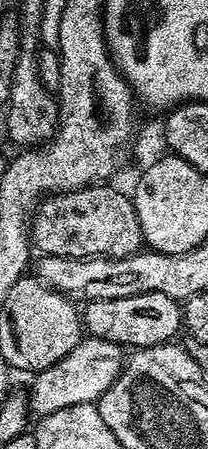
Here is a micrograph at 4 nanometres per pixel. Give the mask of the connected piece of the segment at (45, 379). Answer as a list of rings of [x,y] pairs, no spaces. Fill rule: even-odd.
[[[84,338],[66,358],[54,362],[46,370],[35,373],[30,393],[30,408],[37,417],[54,414],[54,410],[69,408],[75,404],[99,401],[100,395],[118,378],[124,368],[126,352],[123,347],[109,340]]]

